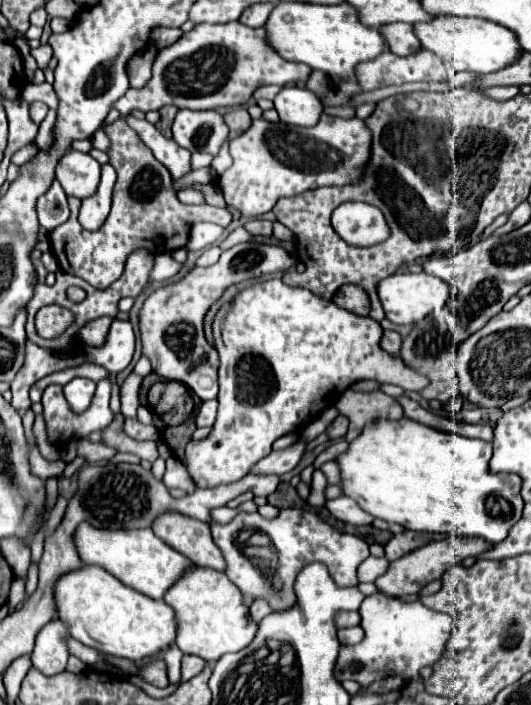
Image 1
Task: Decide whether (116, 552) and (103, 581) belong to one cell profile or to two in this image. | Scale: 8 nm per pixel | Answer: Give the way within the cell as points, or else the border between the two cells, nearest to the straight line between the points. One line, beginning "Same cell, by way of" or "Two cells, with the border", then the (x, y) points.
Two cells, with the border (86, 565), (97, 565), (108, 571), (108, 573), (115, 575), (124, 585), (143, 593), (146, 597), (163, 600)

